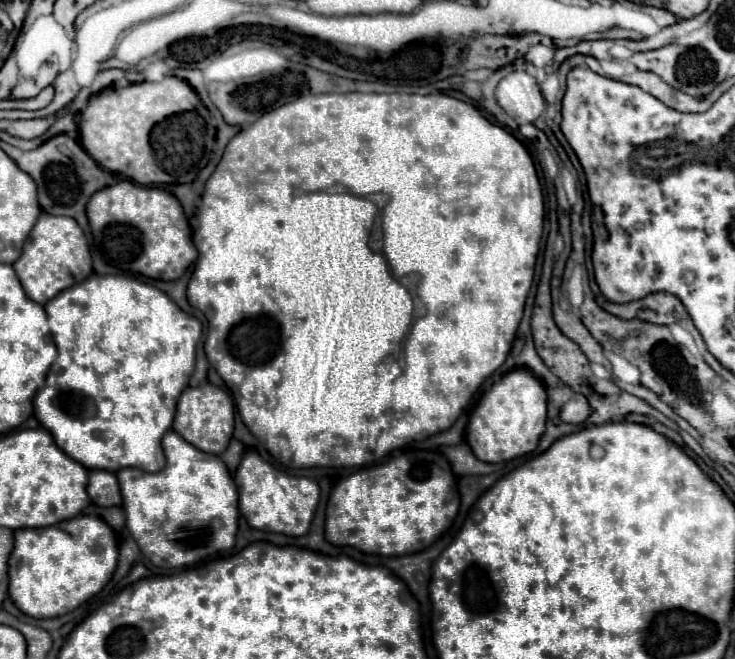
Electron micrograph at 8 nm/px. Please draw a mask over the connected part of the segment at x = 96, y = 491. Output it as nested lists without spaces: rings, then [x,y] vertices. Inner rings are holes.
[[[91,471],[89,473],[89,497],[99,507],[113,507],[121,505],[119,497],[119,483],[115,473],[111,471]]]

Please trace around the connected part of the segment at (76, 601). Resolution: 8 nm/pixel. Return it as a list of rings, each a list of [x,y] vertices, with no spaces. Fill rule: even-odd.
[[[79,515],[47,529],[19,529],[15,531],[15,549],[9,557],[9,595],[15,605],[31,617],[49,619],[65,615],[107,585],[117,567],[117,555],[115,531],[99,517]]]

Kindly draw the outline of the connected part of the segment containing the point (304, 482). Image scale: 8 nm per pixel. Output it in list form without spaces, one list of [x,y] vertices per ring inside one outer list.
[[[249,451],[235,473],[235,483],[239,489],[239,509],[251,527],[291,537],[301,537],[309,531],[315,507],[319,503],[317,481],[288,475],[263,461],[257,451]]]

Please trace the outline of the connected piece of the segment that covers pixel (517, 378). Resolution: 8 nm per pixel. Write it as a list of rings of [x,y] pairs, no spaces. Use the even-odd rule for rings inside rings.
[[[513,369],[479,401],[467,427],[467,443],[477,459],[501,463],[537,449],[547,423],[547,389],[529,369]]]

